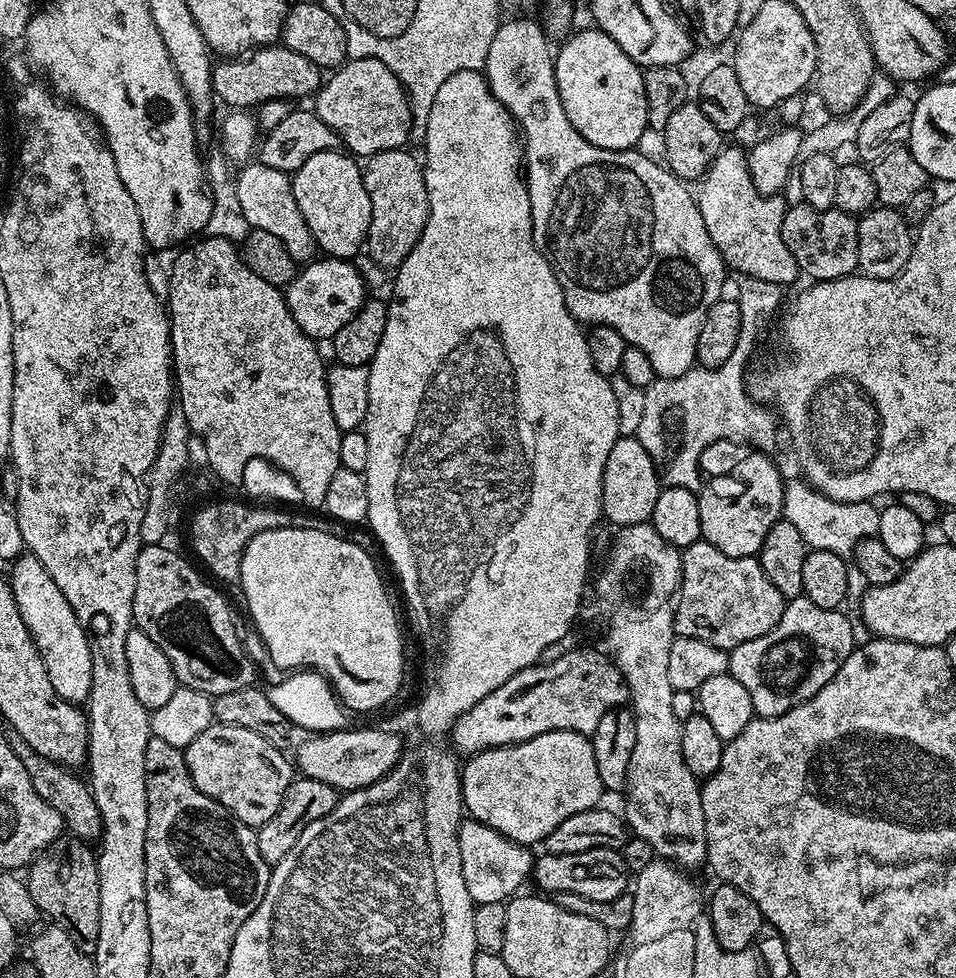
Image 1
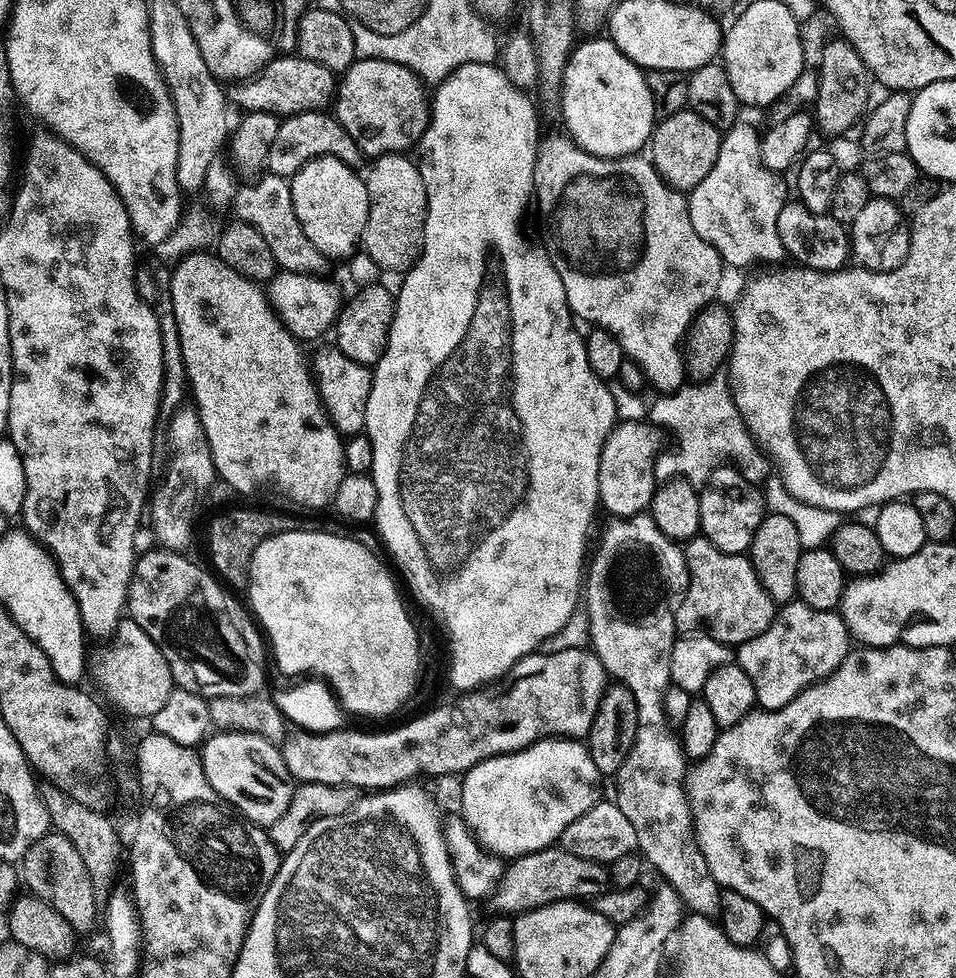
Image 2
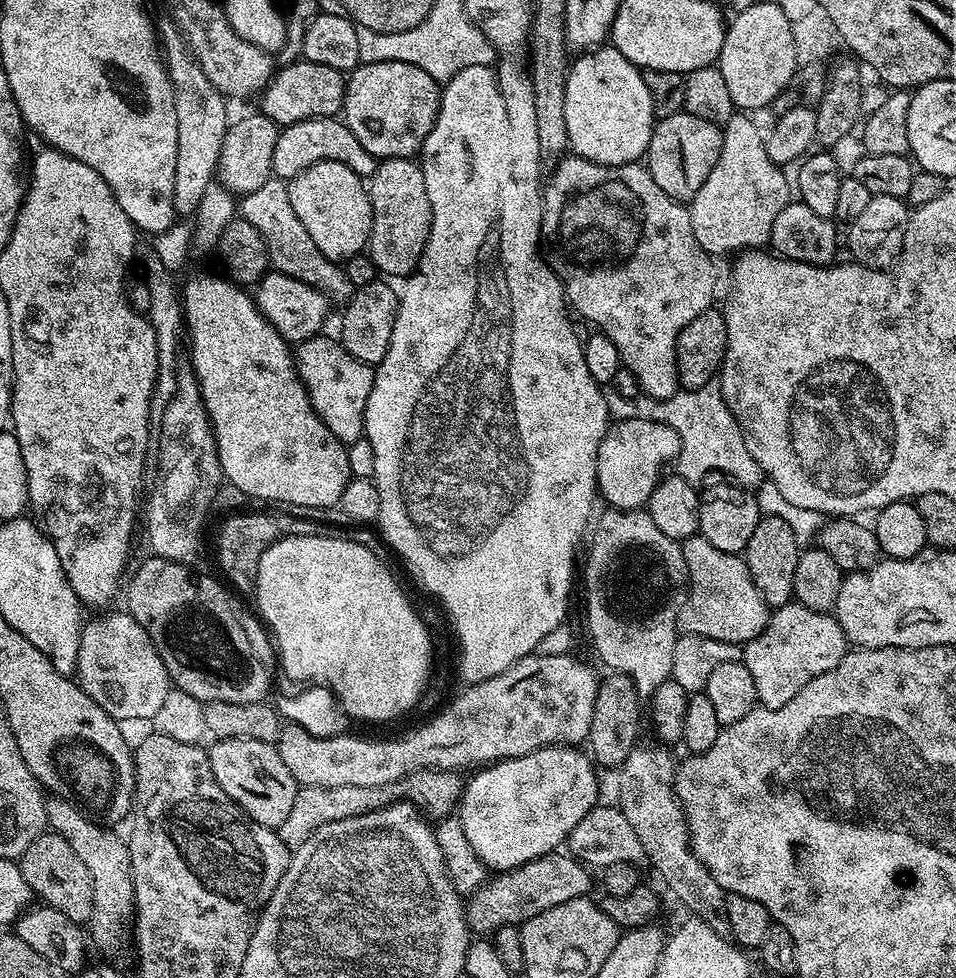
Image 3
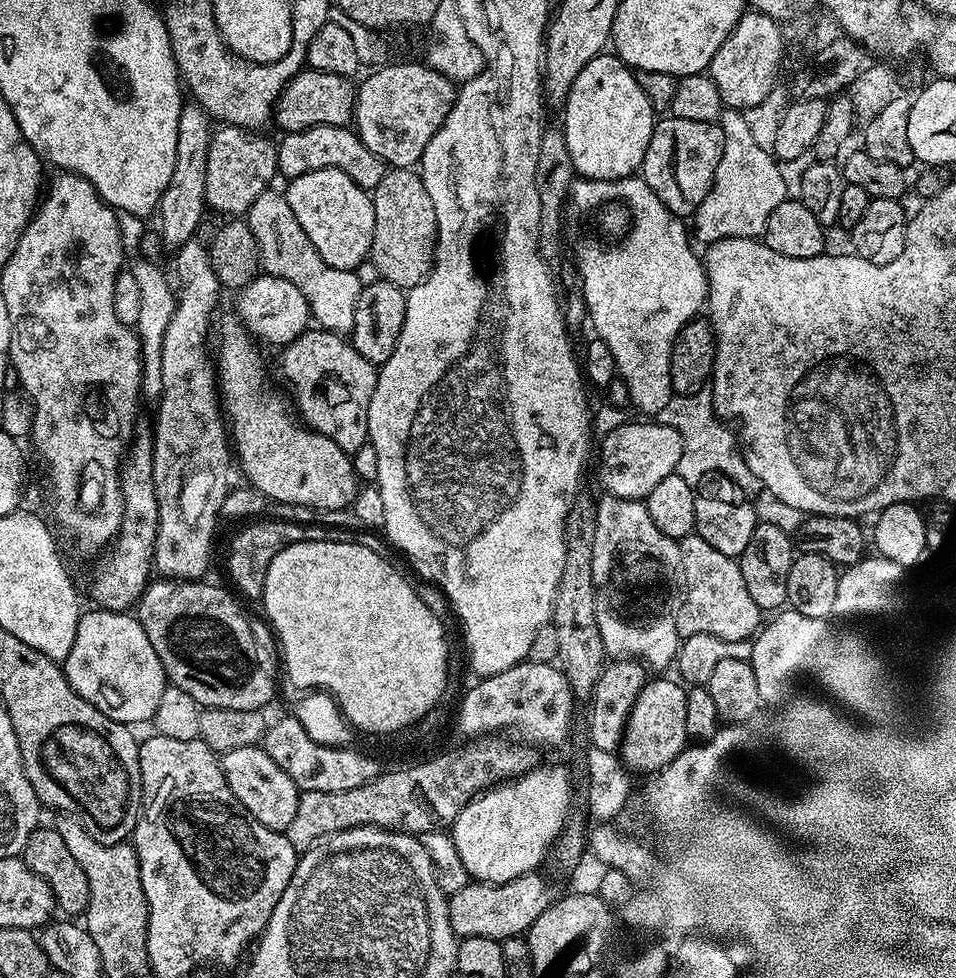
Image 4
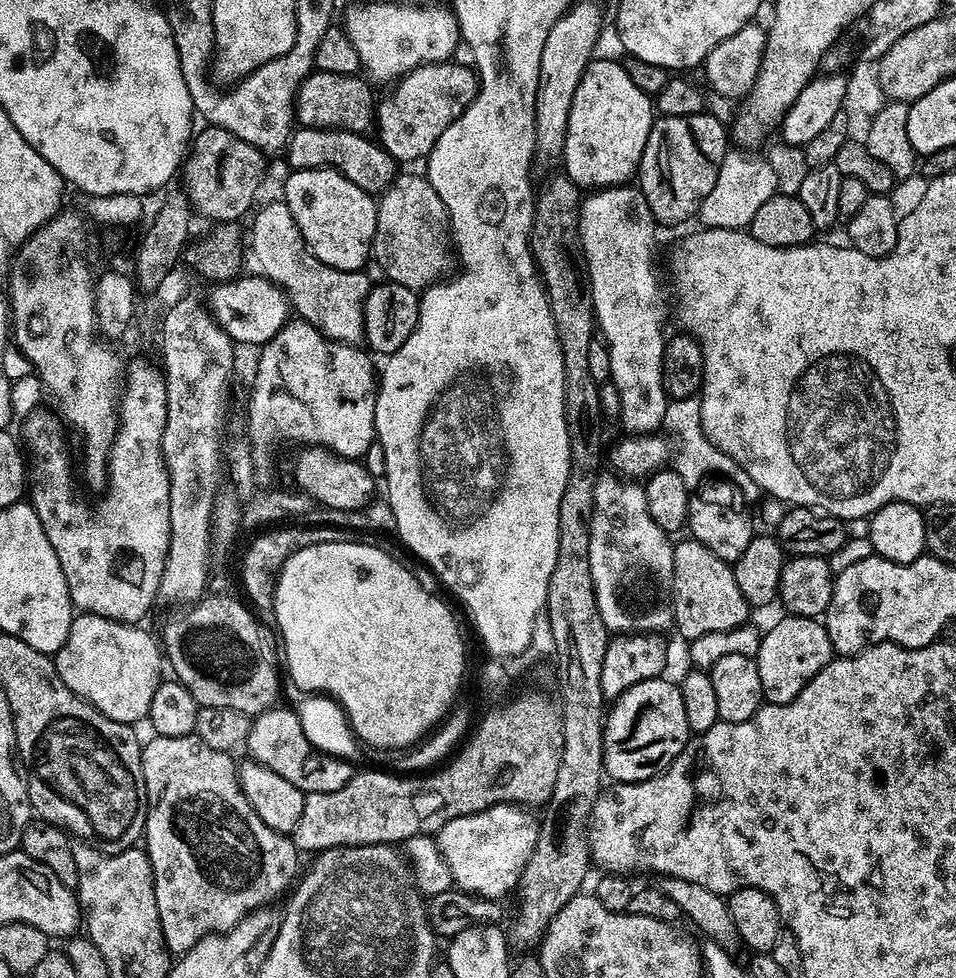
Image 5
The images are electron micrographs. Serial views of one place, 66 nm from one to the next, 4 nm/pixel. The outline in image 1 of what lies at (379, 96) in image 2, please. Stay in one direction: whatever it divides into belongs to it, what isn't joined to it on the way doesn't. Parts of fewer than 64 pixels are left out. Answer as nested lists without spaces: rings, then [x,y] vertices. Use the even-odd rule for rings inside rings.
[[[374,58],[349,59],[329,76],[332,77],[327,77],[315,93],[314,111],[330,130],[340,135],[340,143],[349,153],[367,158],[407,145],[408,135],[414,132],[408,94],[382,62]]]

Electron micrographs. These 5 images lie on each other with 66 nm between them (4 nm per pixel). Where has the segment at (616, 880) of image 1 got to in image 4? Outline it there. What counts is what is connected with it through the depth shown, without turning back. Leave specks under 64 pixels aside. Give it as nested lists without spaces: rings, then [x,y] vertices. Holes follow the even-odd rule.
[[[539,871],[527,872],[505,884],[469,882],[466,886],[462,886],[462,890],[451,893],[448,896],[448,913],[450,914],[450,924],[456,931],[457,937],[478,936],[502,941],[511,936],[525,935],[529,926],[538,918],[538,914],[545,912],[558,899],[558,891],[556,892],[555,886],[546,877],[540,875]]]

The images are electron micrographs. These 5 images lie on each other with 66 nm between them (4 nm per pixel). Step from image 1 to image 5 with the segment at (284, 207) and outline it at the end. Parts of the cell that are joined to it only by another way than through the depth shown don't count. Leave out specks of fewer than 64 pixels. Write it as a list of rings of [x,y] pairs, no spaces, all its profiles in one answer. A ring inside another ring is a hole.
[[[276,198],[269,204],[262,204],[255,209],[251,217],[251,220],[253,219],[252,232],[250,228],[250,252],[251,255],[252,252],[256,255],[256,264],[260,267],[257,268],[259,275],[279,285],[288,296],[291,311],[299,319],[308,324],[315,324],[324,335],[331,340],[337,340],[340,344],[359,345],[364,339],[364,303],[370,287],[366,272],[364,270],[347,272],[346,270],[334,270],[334,266],[326,266],[304,243],[302,234],[298,230],[298,222],[294,222],[288,205],[283,199]]]

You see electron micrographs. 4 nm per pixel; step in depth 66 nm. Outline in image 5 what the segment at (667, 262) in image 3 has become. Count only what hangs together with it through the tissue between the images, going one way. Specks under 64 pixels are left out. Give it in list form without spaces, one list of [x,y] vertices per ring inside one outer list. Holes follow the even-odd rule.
[[[621,186],[592,190],[580,202],[580,230],[578,239],[584,254],[584,267],[588,277],[588,291],[592,293],[592,315],[595,327],[607,345],[610,358],[610,382],[618,390],[622,410],[618,417],[624,423],[624,432],[655,433],[668,409],[668,396],[662,382],[664,357],[664,319],[668,316],[668,300],[660,285],[660,272],[656,269],[656,228],[658,221],[639,187]]]

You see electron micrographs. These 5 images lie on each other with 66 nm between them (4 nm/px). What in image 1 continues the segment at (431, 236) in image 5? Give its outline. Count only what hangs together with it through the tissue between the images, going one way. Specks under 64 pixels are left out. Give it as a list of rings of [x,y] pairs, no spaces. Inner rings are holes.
[[[404,148],[379,152],[363,161],[364,185],[370,194],[370,230],[366,255],[389,270],[400,267],[416,248],[428,221],[428,191],[421,161]]]

